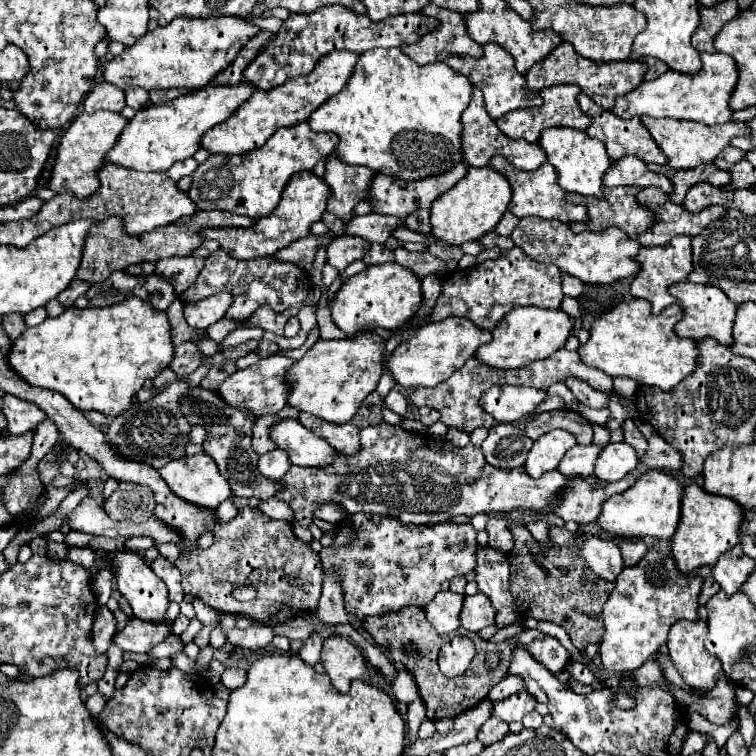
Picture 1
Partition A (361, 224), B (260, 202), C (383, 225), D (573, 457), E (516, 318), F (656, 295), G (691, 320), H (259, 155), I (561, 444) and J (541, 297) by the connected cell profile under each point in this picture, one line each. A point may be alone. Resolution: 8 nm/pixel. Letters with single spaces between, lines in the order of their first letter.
A C
B H
D
E
F
G
I
J

